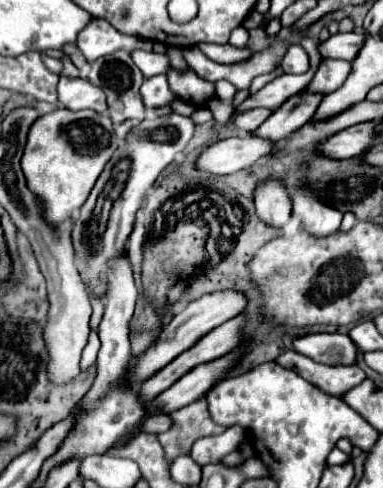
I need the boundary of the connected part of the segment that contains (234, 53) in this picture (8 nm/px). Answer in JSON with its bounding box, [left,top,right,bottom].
[198,43,254,65]

